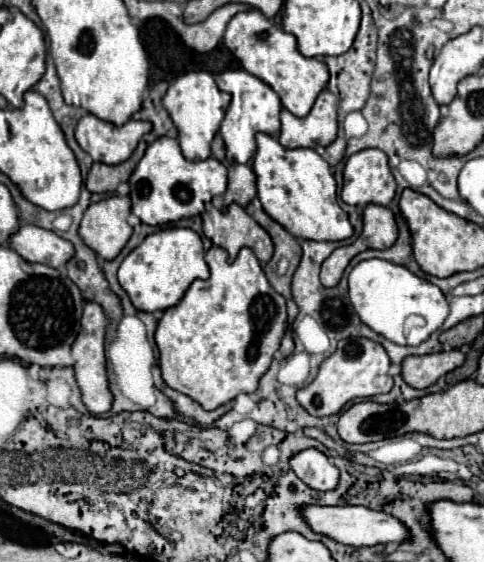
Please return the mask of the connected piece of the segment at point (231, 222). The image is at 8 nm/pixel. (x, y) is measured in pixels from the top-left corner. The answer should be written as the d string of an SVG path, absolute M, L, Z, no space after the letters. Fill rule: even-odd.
M230 204L226 212L218 208L208 208L202 214L204 236L210 238L216 246L224 248L230 256L236 256L240 248L248 246L256 258L264 264L272 258L272 240L268 232L246 214L238 204Z

